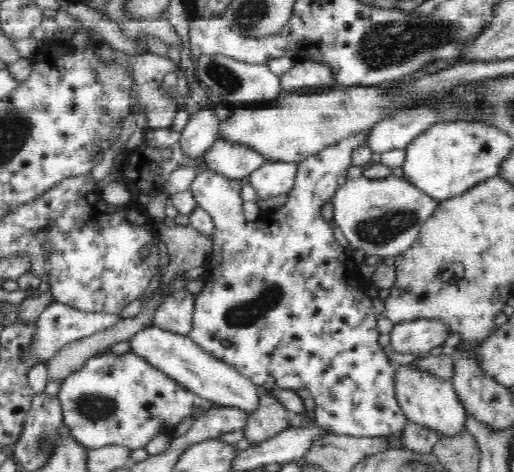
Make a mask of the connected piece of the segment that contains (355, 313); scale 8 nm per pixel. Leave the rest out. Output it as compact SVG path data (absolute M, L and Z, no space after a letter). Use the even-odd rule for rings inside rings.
M370 129L364 130L358 134L346 137L325 149L322 152L316 153L314 156L306 157L306 160L297 163L298 171L296 173L296 181L294 181L294 189L288 194L288 200L281 209L275 209L272 211L272 221L268 223L266 219L264 221L248 221L243 214L243 203L241 197L242 182L234 179L227 179L226 176L211 171L209 167L201 166L199 174L195 177L193 185L189 191L195 196L198 206L210 216L212 216L215 228L213 231L213 248L212 252L207 257L204 263L203 269L205 274L202 276L204 286L198 295L195 296L195 304L193 311L193 322L188 337L198 344L198 347L206 350L210 355L224 361L228 365L236 368L236 371L241 372L242 376L252 380L254 384L260 387L263 391L272 391L273 389L290 389L298 391L299 389L308 389L312 399L316 402L316 408L313 410L316 424L320 427L335 433L336 435L347 435L354 437L378 437L378 436L390 436L396 435L396 433L402 431L405 428L404 420L405 414L400 411L398 406L398 399L396 396L396 364L390 362L388 354L384 352L384 348L380 346L378 337L378 318L376 318L376 311L374 310L374 303L372 298L368 295L362 297L362 291L358 287L358 282L353 278L348 279L348 265L351 263L351 259L347 257L345 244L342 244L333 233L330 221L324 220L321 209L326 203L331 202L332 198L336 195L340 189L340 185L344 185L348 181L347 173L348 169L352 167L352 153L363 147L368 147L368 135L370 135ZM229 339L230 345L223 346L222 340Z

